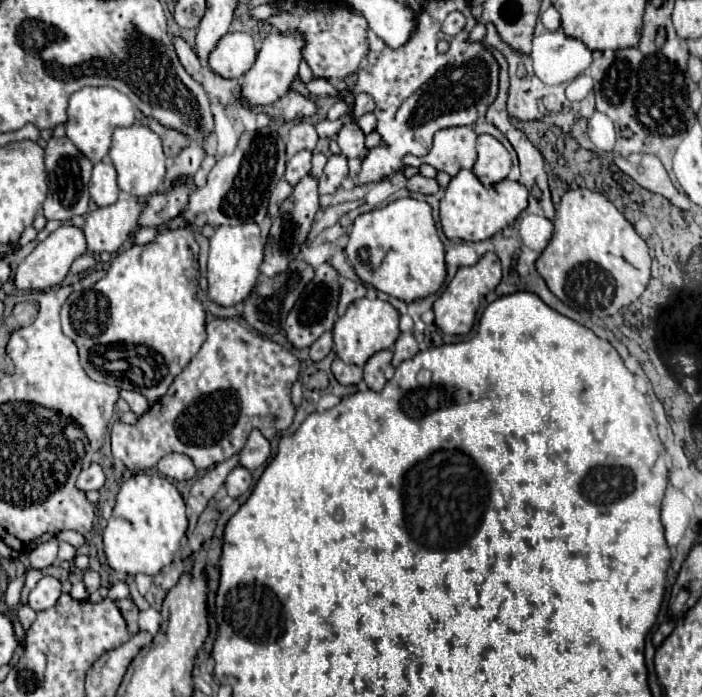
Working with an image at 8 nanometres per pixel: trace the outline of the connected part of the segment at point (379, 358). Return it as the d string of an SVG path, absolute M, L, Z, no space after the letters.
M382 350L382 352L376 352L364 366L364 382L368 384L370 390L374 392L380 392L386 384L386 378L384 378L384 368L390 366L390 360L392 360L392 350Z

